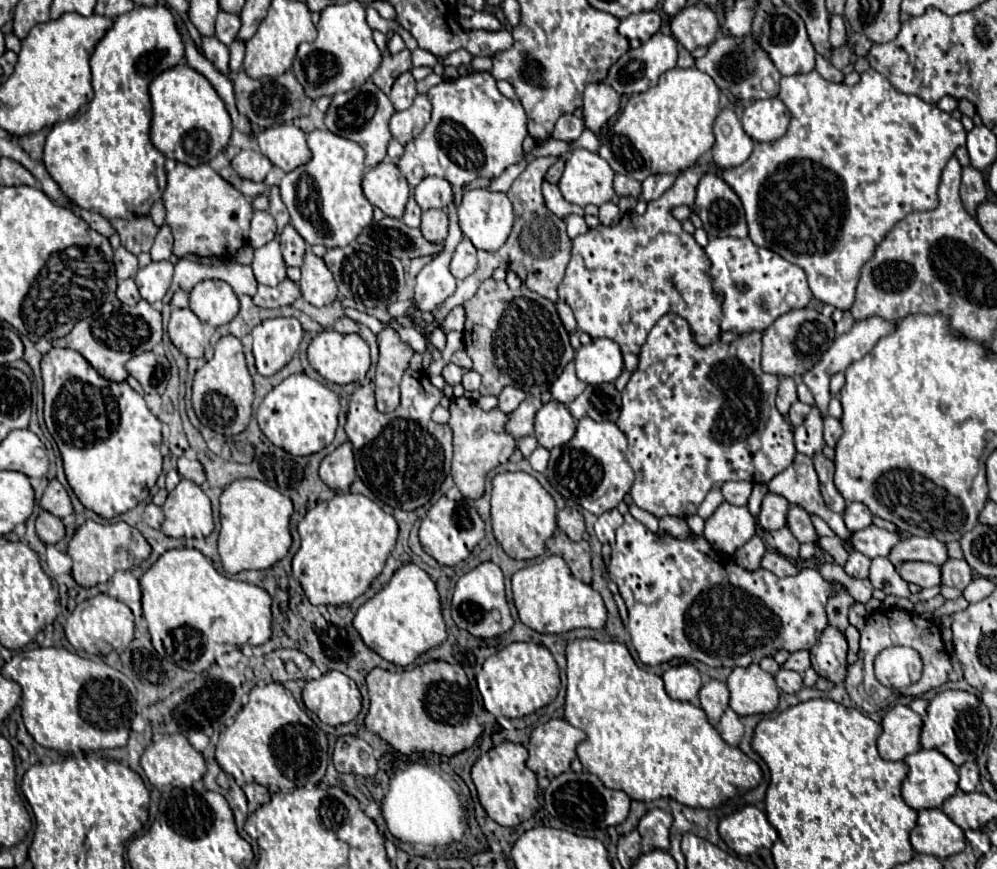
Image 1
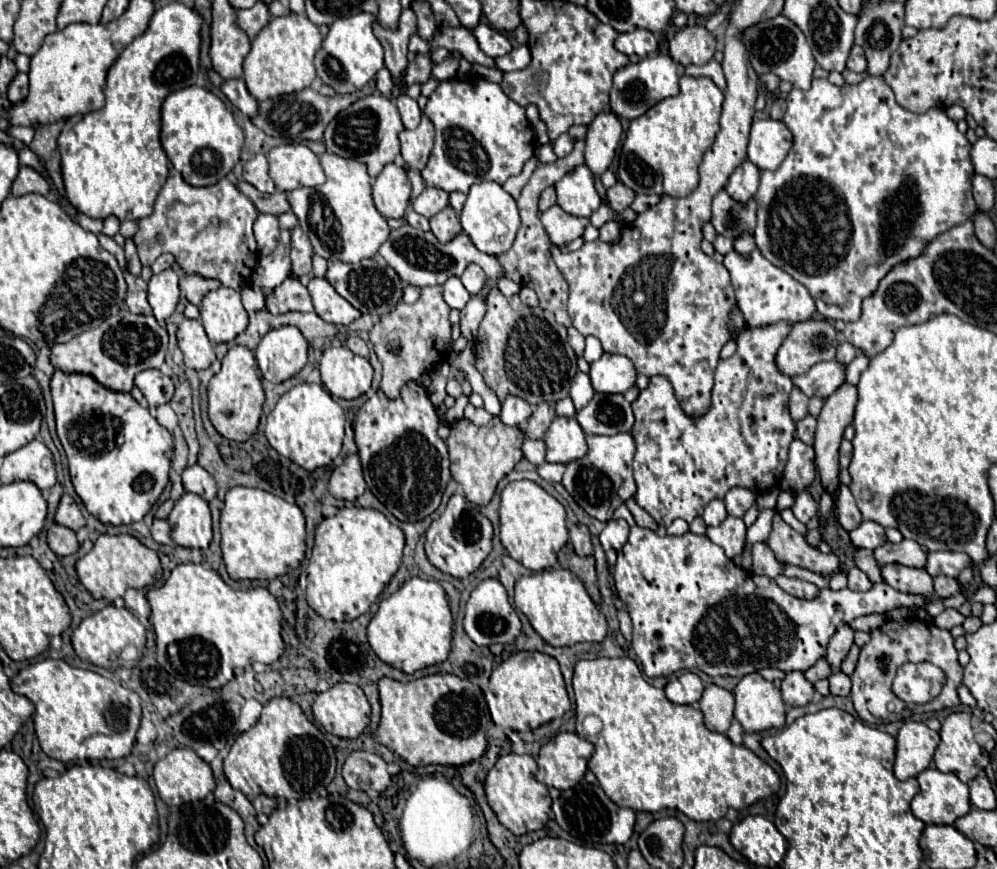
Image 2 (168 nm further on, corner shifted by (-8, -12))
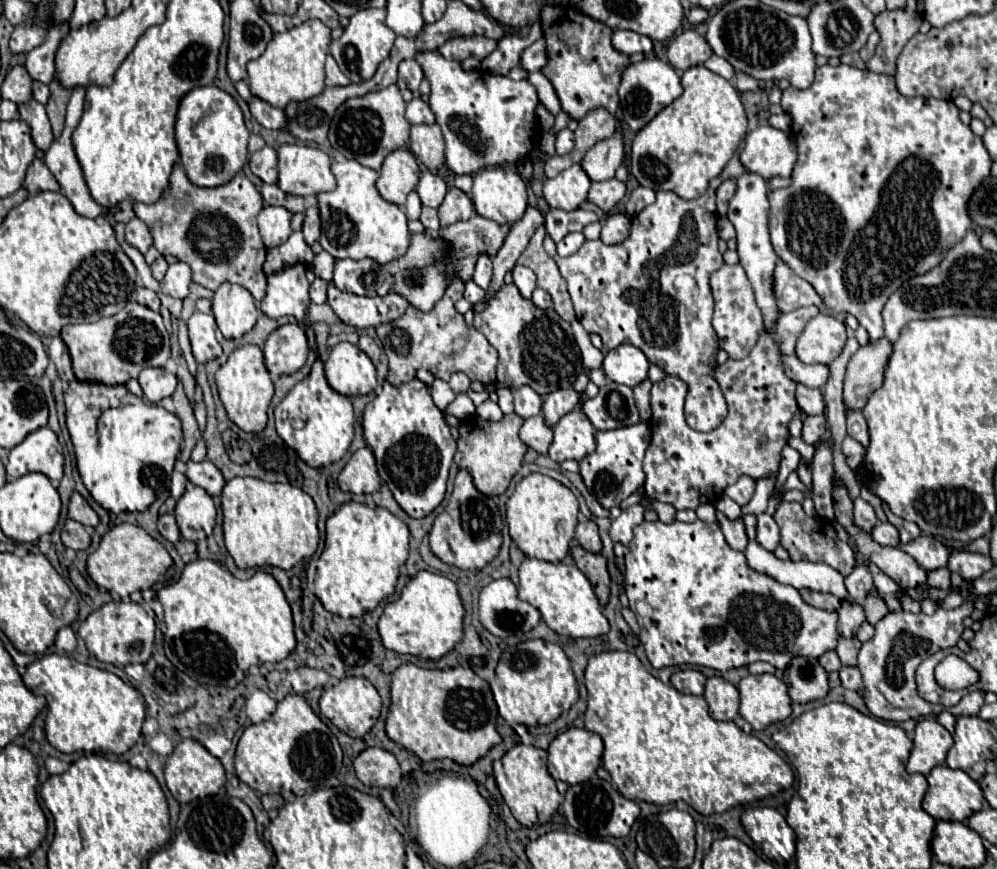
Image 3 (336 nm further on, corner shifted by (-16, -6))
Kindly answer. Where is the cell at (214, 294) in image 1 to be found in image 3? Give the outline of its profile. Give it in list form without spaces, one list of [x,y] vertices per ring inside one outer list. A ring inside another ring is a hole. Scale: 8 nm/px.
[[[224,283],[216,289],[212,299],[212,313],[224,339],[240,339],[258,321],[254,297],[234,283]]]

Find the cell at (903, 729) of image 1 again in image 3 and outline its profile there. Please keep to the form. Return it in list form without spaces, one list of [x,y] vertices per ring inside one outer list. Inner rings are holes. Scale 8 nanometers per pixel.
[[[934,719],[918,721],[914,729],[914,747],[906,763],[906,771],[928,775],[936,765],[944,763],[952,743],[954,743],[952,735],[938,721]]]

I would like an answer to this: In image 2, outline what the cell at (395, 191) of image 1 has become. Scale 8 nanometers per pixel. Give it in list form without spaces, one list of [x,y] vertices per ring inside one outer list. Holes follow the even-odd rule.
[[[388,163],[372,185],[376,209],[386,219],[404,217],[404,211],[410,203],[410,193],[412,193],[410,179],[406,175],[406,169],[400,167],[398,163]]]

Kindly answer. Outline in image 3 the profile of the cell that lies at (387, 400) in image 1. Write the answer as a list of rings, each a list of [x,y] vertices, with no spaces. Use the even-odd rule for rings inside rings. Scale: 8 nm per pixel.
[[[454,277],[448,283],[444,297],[428,313],[410,305],[400,319],[376,327],[376,333],[390,361],[390,371],[386,379],[392,385],[398,387],[412,381],[420,367],[430,369],[438,379],[444,379],[444,381],[448,381],[450,375],[456,371],[466,373],[470,381],[480,381],[480,383],[496,381],[498,355],[494,347],[478,329],[468,327],[464,323],[464,317],[454,307],[454,303],[462,299],[462,291],[464,291],[464,281],[460,281],[460,277]]]

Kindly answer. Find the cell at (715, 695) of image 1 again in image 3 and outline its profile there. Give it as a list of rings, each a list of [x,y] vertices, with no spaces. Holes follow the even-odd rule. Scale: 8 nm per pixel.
[[[722,677],[706,681],[704,699],[710,707],[710,717],[716,721],[732,721],[738,715],[738,689]]]

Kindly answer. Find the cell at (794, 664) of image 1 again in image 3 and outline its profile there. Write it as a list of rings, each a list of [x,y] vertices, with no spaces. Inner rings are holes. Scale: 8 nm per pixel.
[[[828,651],[828,653],[824,653],[818,661],[820,661],[820,665],[824,667],[824,671],[826,671],[826,673],[838,671],[838,669],[842,667],[842,663],[840,663],[840,659],[838,659],[838,653],[836,653],[836,651]]]

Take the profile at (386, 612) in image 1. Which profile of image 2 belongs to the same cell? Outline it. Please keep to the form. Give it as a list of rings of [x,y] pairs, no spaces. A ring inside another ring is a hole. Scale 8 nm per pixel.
[[[412,577],[388,599],[382,599],[368,625],[368,643],[384,663],[404,673],[446,661],[452,645],[452,613],[442,585],[434,579]]]

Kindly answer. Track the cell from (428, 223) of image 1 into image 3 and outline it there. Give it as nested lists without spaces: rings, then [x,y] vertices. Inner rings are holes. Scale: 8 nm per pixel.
[[[452,187],[446,193],[444,203],[438,207],[438,217],[440,217],[442,227],[454,225],[456,221],[466,221],[472,213],[474,213],[474,205],[472,205],[470,197],[466,193],[458,191],[456,187]]]

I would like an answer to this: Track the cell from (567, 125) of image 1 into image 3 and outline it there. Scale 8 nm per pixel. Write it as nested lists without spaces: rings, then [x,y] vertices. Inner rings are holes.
[[[566,127],[556,135],[556,155],[568,155],[574,147],[574,133]]]

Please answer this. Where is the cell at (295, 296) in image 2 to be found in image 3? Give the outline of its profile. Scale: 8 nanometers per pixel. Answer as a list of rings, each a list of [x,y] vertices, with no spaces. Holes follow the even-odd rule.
[[[322,279],[312,281],[312,285],[310,285],[312,303],[326,303],[326,287],[328,287],[328,283]]]

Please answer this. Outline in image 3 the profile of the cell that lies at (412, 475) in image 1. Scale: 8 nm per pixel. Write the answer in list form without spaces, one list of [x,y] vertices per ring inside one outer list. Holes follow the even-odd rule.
[[[412,379],[402,387],[392,387],[384,381],[382,393],[364,409],[362,427],[366,445],[374,451],[378,475],[390,487],[398,505],[414,519],[422,519],[432,513],[446,493],[446,479],[456,453],[456,439],[450,435],[440,409],[434,405],[428,385],[420,379]]]

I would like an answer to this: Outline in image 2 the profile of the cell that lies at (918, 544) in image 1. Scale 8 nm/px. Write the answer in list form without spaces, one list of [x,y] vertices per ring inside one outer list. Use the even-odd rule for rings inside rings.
[[[934,551],[928,555],[928,567],[926,571],[934,575],[948,575],[948,577],[958,577],[958,573],[966,567],[972,567],[972,559],[964,553],[956,551]]]

